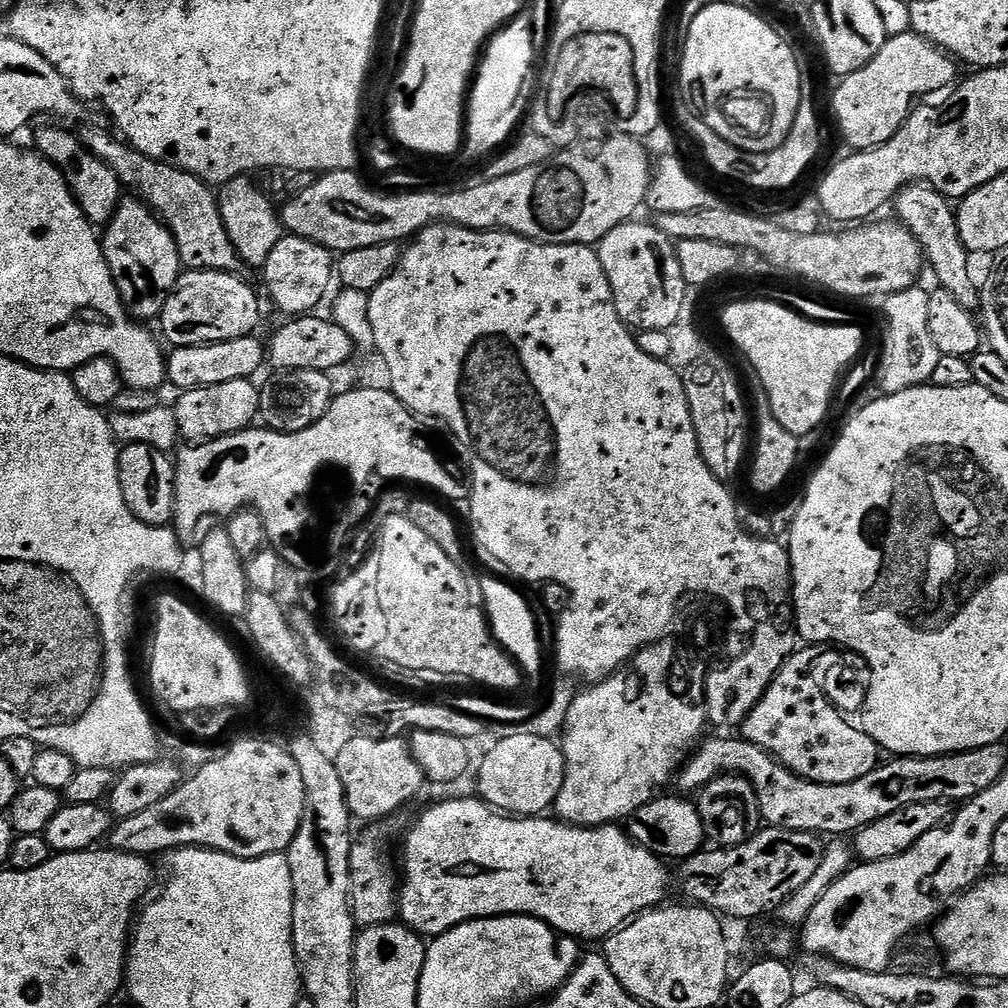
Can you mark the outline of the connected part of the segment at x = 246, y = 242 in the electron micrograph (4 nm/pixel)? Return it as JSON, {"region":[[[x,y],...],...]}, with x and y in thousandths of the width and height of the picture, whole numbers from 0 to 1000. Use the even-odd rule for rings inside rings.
{"region":[[[249,174],[237,175],[221,184],[216,190],[218,215],[228,232],[228,240],[236,248],[239,259],[254,268],[261,267],[268,256],[268,248],[284,233],[279,211],[273,206],[271,195],[258,186]]]}

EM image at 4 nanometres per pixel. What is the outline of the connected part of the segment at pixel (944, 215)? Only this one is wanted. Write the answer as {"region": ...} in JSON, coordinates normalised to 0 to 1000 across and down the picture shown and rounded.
{"region":[[[920,181],[902,183],[893,189],[893,193],[887,199],[888,213],[893,221],[898,222],[909,233],[917,247],[920,261],[925,262],[925,270],[936,289],[942,291],[954,304],[968,308],[974,302],[974,290],[964,279],[964,266],[960,263],[962,251],[954,240],[950,220],[948,219],[948,206],[945,199],[935,193],[929,187]]]}

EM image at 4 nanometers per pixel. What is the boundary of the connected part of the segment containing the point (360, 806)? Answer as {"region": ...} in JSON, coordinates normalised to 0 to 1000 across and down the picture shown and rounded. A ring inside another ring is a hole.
{"region":[[[353,728],[340,741],[332,756],[343,784],[345,802],[354,814],[377,813],[395,805],[400,798],[407,797],[416,788],[417,781],[423,778],[421,766],[415,756],[411,756],[406,735],[396,730],[372,734],[363,728]]]}

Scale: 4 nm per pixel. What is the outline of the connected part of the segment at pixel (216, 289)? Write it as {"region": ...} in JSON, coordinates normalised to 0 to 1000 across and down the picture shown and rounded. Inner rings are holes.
{"region":[[[203,266],[180,269],[157,314],[157,322],[163,328],[162,336],[167,336],[171,345],[184,345],[251,332],[258,321],[258,298],[240,275],[232,270]]]}

